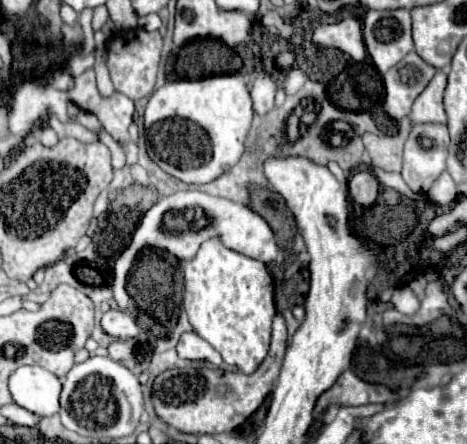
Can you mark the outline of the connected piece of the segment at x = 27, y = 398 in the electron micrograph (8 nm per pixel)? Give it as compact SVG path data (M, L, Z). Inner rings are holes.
M38 365L18 367L8 379L8 389L16 405L38 417L50 417L60 409L60 379Z

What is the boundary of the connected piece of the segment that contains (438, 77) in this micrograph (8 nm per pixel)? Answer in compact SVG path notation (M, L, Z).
M438 71L428 87L418 95L412 105L412 123L444 123L446 125L446 111L442 105L442 95L446 87L446 75Z

